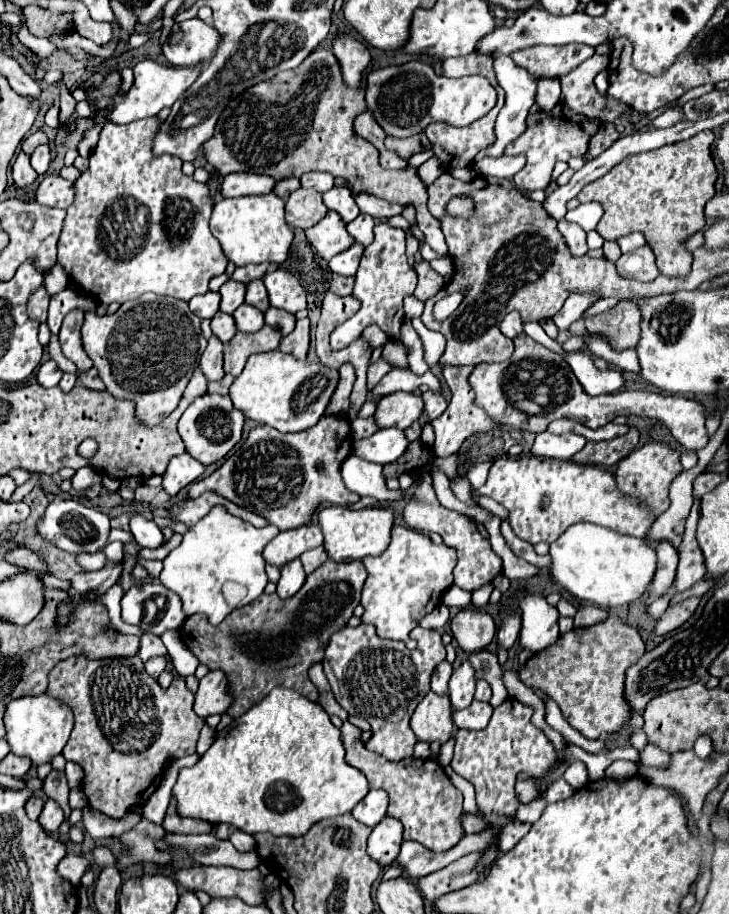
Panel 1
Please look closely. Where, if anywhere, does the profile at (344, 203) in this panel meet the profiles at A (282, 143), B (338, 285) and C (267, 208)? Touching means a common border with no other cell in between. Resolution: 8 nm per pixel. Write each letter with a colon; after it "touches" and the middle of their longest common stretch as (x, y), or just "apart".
A: touches (349, 188)
B: apart
C: apart

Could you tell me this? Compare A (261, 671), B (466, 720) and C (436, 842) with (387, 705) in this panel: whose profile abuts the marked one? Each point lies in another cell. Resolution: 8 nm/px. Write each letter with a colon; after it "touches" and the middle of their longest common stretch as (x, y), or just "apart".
A: touches (329, 639)
B: apart
C: touches (332, 690)

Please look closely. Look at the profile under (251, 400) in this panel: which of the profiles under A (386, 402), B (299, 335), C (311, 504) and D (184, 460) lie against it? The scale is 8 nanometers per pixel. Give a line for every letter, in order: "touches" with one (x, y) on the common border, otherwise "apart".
A: apart
B: touches (291, 354)
C: touches (290, 432)
D: apart

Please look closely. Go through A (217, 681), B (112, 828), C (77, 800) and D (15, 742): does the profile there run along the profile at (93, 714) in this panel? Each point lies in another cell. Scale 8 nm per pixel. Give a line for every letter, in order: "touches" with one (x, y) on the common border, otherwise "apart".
A: touches (194, 708)
B: touches (106, 814)
C: touches (84, 794)
D: touches (70, 711)

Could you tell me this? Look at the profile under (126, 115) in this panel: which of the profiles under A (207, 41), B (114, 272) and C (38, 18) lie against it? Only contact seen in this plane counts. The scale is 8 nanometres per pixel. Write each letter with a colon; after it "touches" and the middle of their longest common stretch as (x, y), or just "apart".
A: touches (188, 66)
B: touches (131, 121)
C: apart

